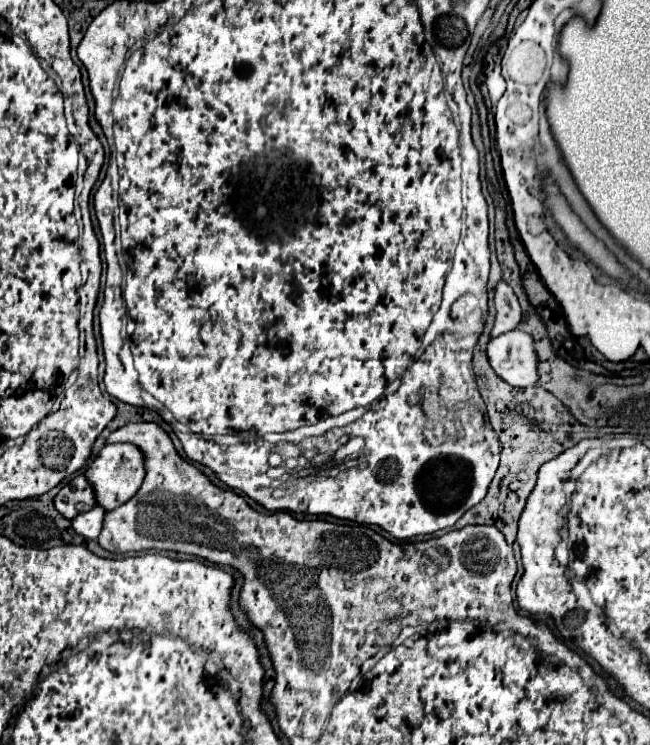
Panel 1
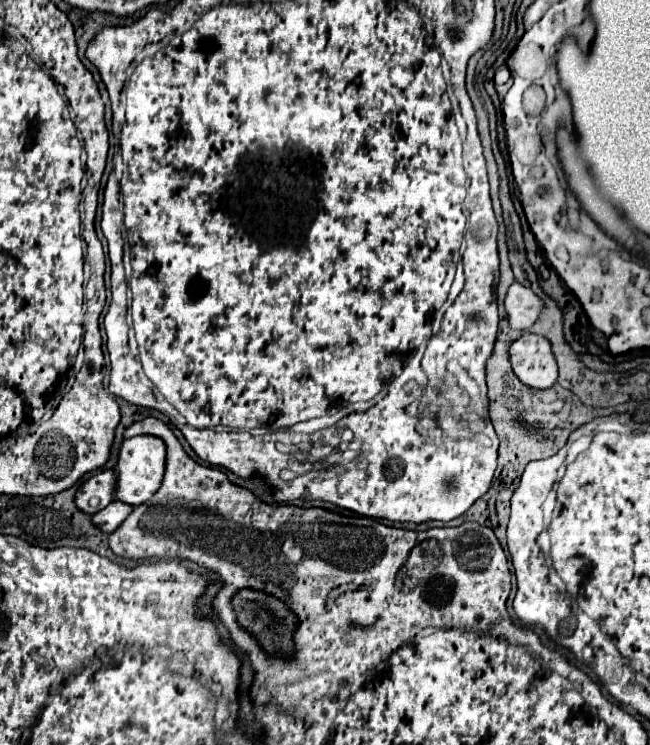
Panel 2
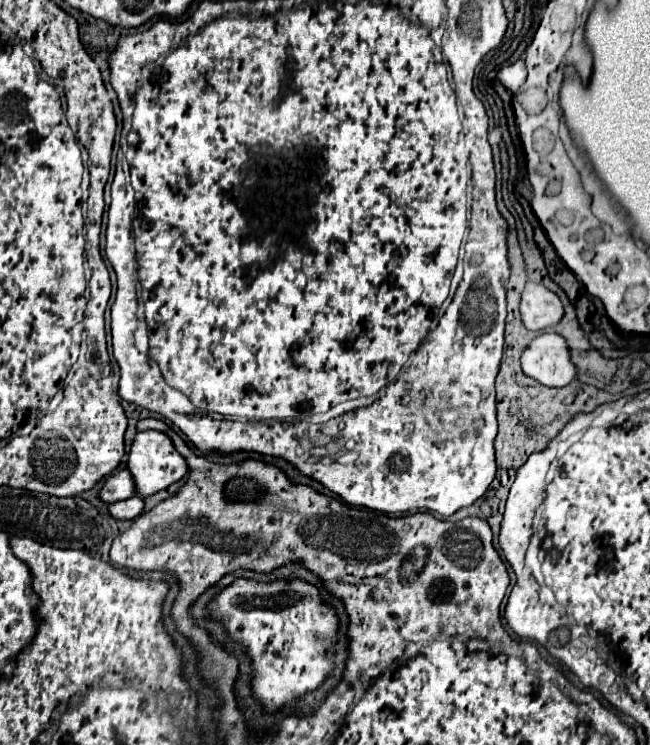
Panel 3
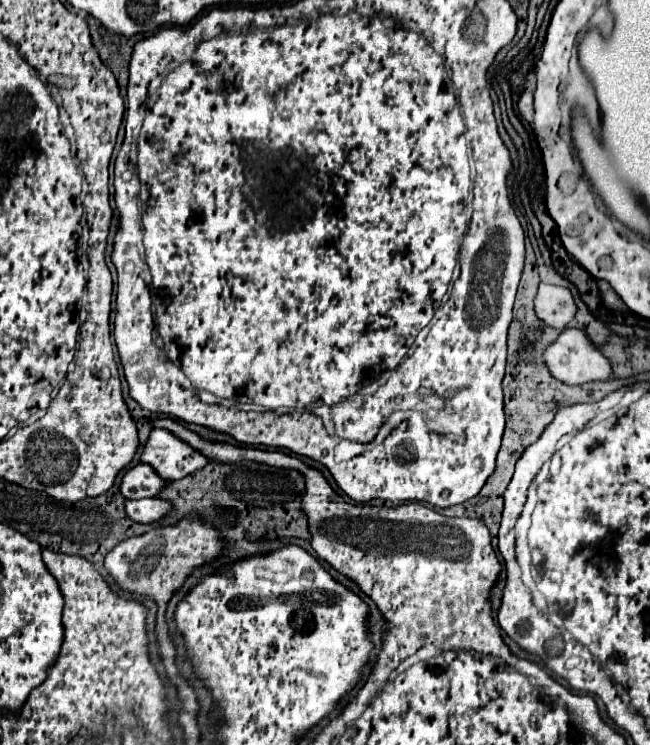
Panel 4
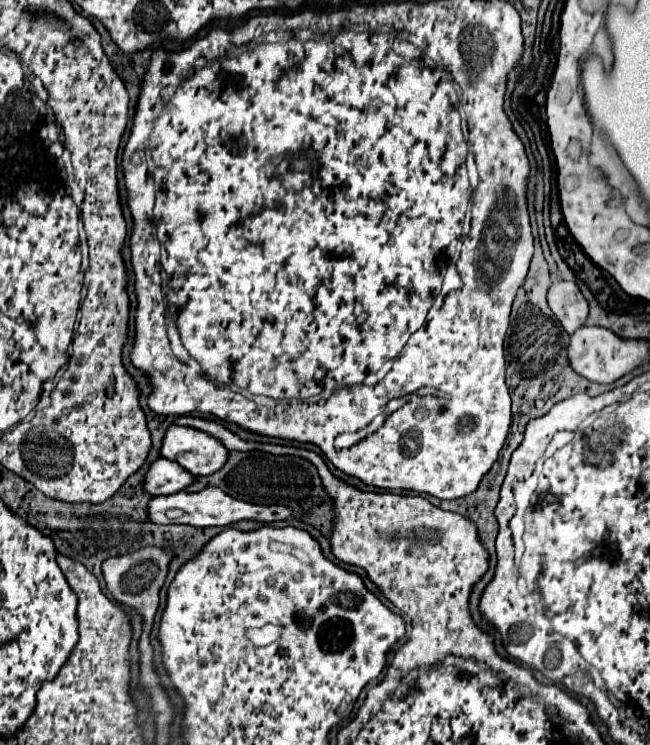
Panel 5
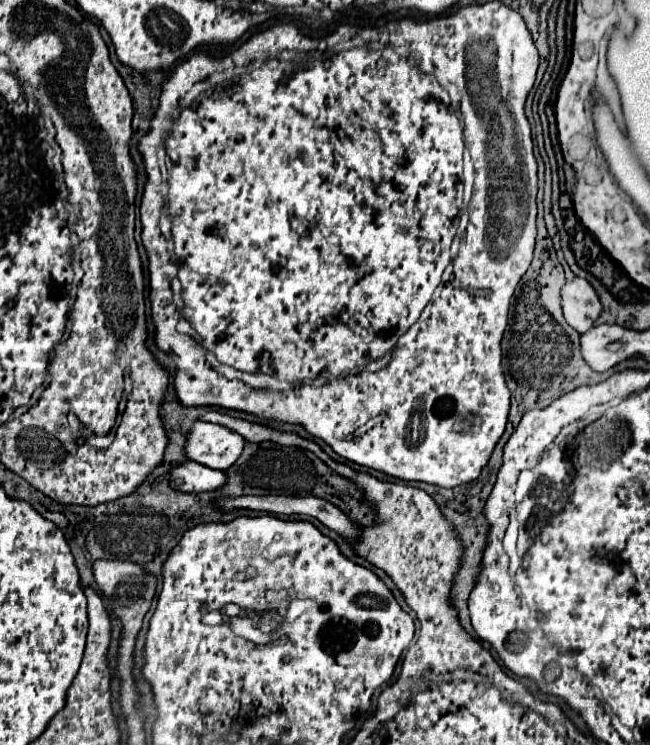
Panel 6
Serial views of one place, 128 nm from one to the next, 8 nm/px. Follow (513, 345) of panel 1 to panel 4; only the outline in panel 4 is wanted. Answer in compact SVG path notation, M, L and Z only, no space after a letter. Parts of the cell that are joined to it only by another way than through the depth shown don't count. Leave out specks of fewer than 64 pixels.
M566 328L560 332L554 344L550 344L544 352L544 360L548 364L548 370L552 376L566 384L586 384L594 380L610 380L612 378L612 362L602 354L602 350L588 338L584 330L578 328Z

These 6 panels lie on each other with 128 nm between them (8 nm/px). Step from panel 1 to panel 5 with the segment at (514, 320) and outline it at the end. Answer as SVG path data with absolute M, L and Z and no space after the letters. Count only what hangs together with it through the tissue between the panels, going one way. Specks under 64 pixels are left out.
M554 282L548 290L548 304L568 334L582 328L588 318L588 300L582 296L576 282Z

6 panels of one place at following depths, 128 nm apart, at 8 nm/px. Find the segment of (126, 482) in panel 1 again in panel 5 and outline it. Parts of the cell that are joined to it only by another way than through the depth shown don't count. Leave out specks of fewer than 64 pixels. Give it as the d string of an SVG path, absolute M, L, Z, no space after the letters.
M170 426L162 444L164 458L176 460L196 476L218 472L228 454L228 448L218 438L188 426Z

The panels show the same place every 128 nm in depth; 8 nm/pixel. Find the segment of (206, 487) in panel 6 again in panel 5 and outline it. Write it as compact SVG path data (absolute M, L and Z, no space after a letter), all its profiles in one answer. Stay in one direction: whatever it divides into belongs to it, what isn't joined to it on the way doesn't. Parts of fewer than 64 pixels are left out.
M160 458L150 466L144 488L150 496L174 494L174 492L180 492L180 490L186 490L188 486L192 486L196 482L196 478L198 478L196 474L188 472L174 460Z

